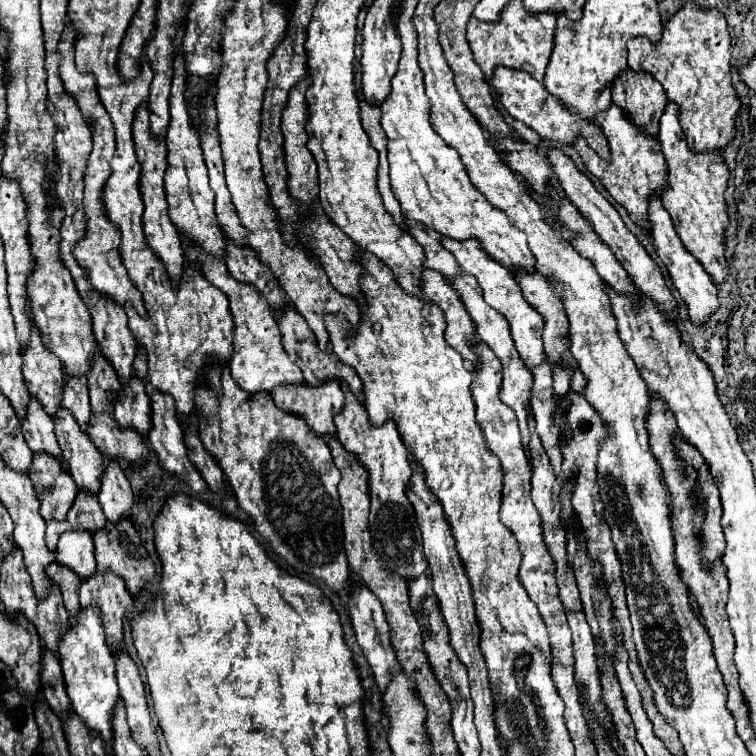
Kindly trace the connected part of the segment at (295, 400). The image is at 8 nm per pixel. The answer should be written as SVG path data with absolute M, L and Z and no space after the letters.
M328 380L320 386L302 384L278 384L270 392L274 404L282 410L290 410L302 416L308 426L324 434L336 434L334 414L342 410L344 394L338 380Z

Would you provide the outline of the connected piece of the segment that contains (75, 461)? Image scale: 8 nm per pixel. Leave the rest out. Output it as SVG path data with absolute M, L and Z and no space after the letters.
M60 406L56 412L54 426L60 450L66 458L66 468L76 486L96 494L100 490L100 472L104 470L104 458L100 450L96 450L92 440L84 434L76 418L64 406Z

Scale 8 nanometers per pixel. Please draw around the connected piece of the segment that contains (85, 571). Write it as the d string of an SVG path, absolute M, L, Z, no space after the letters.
M84 528L66 530L58 540L56 562L72 568L80 578L94 576L96 558L94 558L92 534Z

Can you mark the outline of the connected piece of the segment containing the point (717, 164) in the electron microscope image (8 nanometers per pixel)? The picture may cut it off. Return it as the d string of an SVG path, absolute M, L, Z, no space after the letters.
M670 102L666 106L666 112L660 120L660 132L658 140L668 164L668 182L670 188L662 194L662 204L670 212L674 228L686 246L690 254L694 254L704 270L712 276L716 284L722 284L726 274L728 274L728 264L726 264L726 228L730 224L728 220L728 206L724 200L724 192L728 188L728 166L724 164L724 158L720 152L704 152L704 154L694 154L688 150L684 132L678 124L678 108Z

